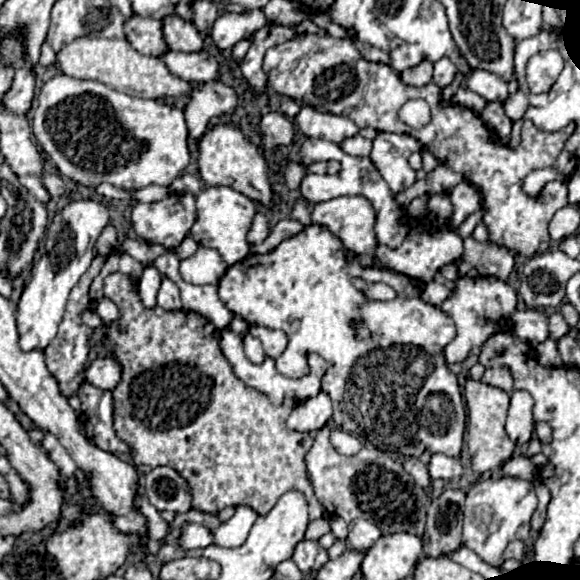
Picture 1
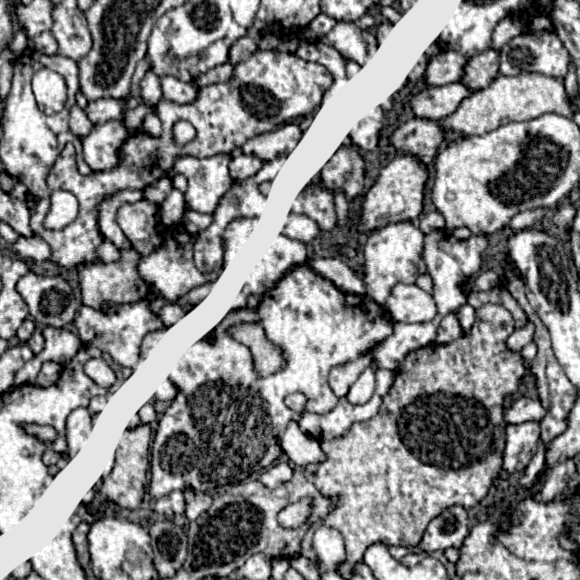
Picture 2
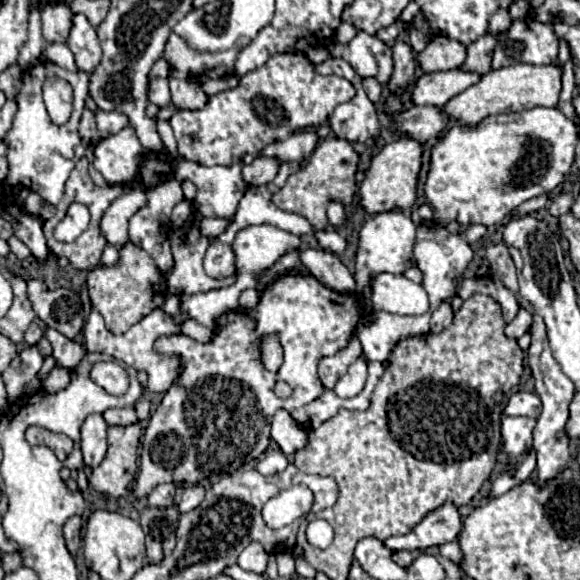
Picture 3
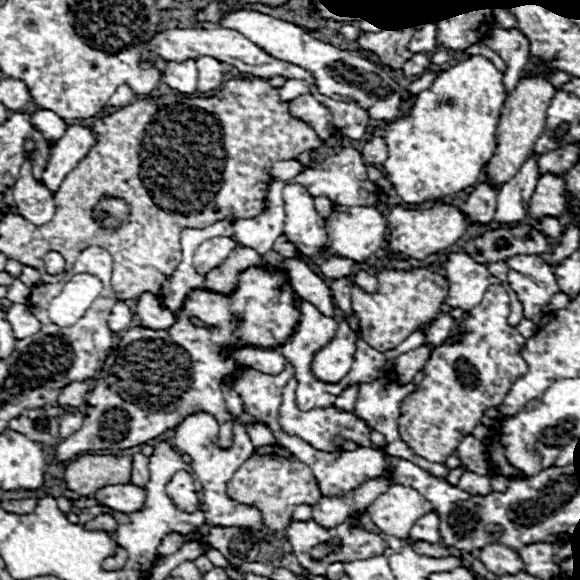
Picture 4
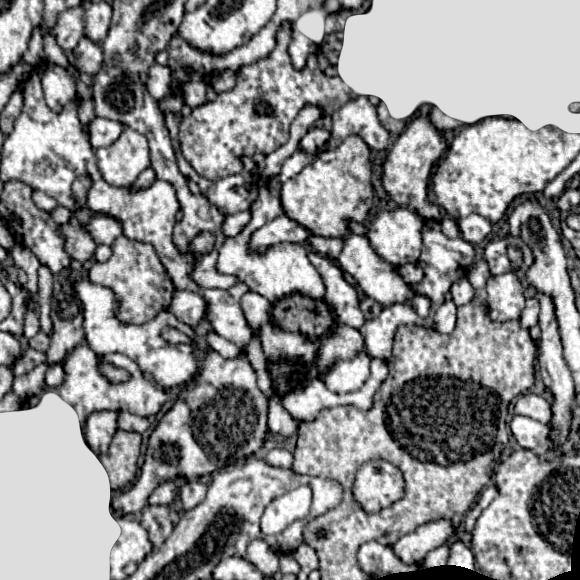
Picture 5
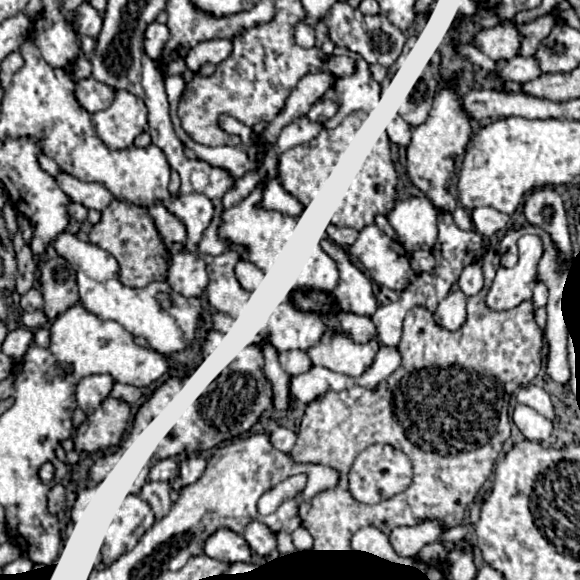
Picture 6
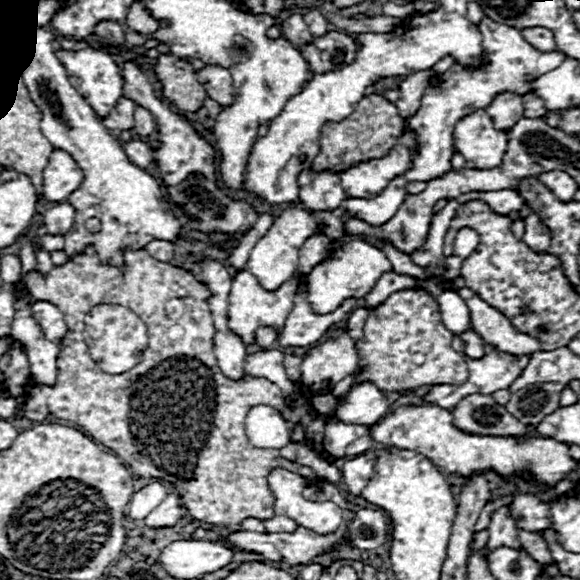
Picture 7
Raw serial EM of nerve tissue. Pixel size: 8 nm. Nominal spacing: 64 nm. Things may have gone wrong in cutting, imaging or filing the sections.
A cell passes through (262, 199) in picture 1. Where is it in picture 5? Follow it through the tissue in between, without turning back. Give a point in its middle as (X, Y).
(418, 150)

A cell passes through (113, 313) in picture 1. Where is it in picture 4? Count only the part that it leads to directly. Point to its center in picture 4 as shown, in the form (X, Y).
(293, 86)

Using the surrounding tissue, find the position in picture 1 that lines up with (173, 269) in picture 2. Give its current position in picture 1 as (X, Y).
(424, 248)

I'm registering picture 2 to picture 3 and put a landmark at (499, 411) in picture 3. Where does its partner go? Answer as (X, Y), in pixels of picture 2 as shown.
(508, 418)

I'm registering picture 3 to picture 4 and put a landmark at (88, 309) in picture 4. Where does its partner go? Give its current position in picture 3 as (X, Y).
(279, 493)

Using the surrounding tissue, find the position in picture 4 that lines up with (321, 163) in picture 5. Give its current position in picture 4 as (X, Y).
(421, 312)

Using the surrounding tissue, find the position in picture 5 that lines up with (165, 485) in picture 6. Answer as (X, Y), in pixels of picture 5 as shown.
(166, 508)

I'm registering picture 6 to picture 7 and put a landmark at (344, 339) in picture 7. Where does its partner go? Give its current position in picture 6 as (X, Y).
(358, 247)

